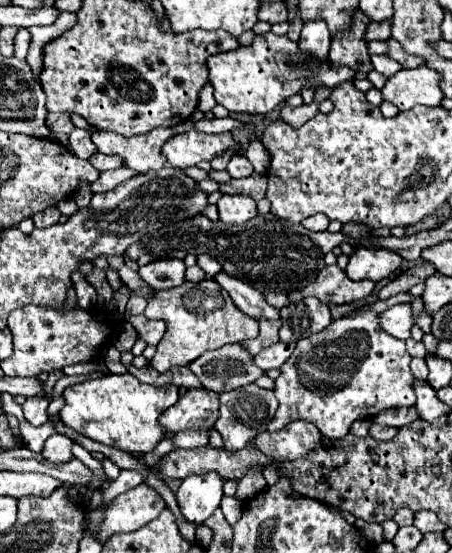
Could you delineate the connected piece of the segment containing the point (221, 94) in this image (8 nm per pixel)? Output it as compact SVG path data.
M272 31L256 35L248 47L238 47L234 51L208 57L208 69L216 101L224 105L229 112L250 115L272 111L286 97L300 93L304 87L332 89L342 81L352 81L356 75L354 69L348 67L334 69L328 59L320 61L308 53L302 53L298 41L292 41L286 35L274 35Z

